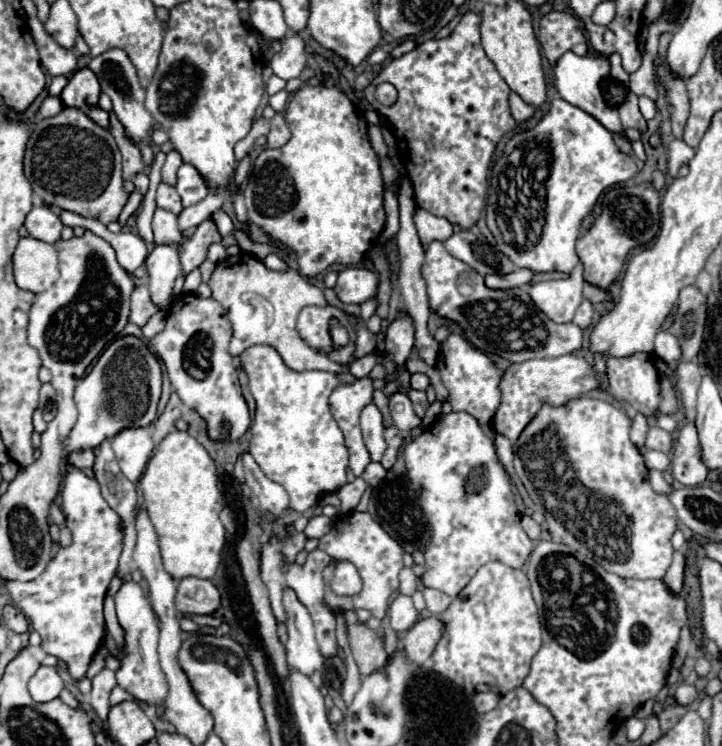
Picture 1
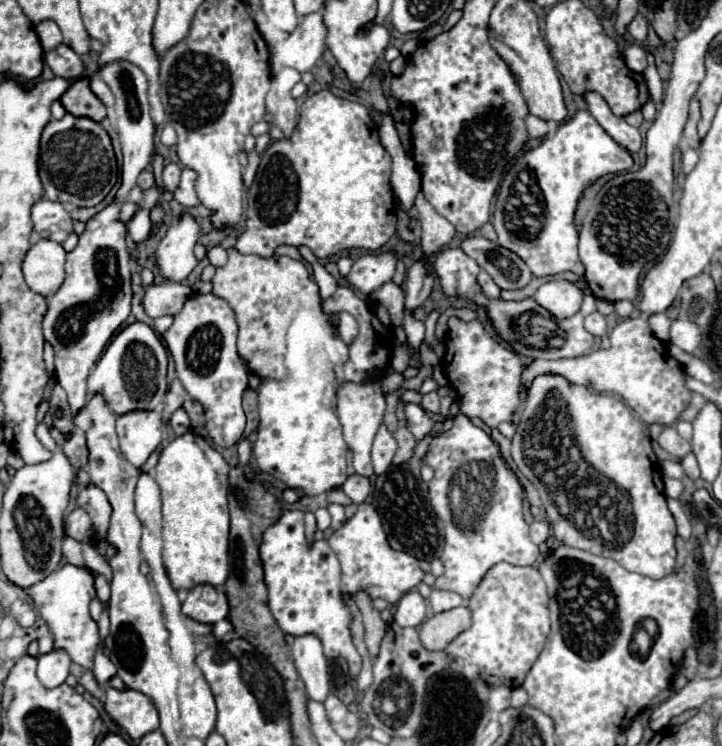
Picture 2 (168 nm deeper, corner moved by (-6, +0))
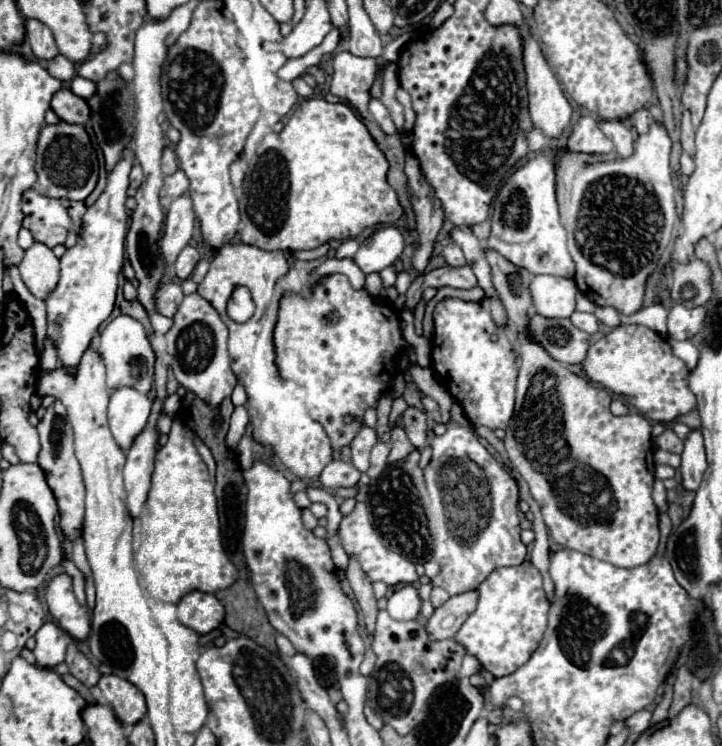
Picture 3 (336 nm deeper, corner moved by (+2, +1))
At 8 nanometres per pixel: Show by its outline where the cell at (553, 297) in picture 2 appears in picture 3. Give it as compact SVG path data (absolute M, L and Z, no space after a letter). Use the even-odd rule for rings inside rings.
M536 275L530 283L530 293L538 315L542 317L570 317L576 311L576 283L568 277Z

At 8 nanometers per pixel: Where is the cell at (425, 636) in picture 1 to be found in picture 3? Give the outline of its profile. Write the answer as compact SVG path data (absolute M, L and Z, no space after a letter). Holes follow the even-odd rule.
M466 591L460 595L452 595L442 607L434 611L434 615L426 623L426 631L434 641L450 639L458 633L466 617L476 609L478 605L478 591Z

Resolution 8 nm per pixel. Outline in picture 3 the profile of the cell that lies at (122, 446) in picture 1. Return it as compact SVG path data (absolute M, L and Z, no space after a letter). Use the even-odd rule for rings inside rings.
M120 387L110 393L108 423L122 449L128 449L130 441L134 441L134 437L144 429L150 415L150 405L152 401L132 387Z

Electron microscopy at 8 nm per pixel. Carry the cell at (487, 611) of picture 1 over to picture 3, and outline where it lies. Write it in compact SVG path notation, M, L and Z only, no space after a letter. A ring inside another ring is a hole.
M526 559L516 567L496 569L478 585L480 601L476 611L456 633L456 641L488 669L494 677L504 677L522 667L540 645L546 631L548 599L542 589L540 571Z

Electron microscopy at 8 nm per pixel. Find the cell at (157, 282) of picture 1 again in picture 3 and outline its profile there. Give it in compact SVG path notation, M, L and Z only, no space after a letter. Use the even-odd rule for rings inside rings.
M184 193L172 201L164 223L164 235L160 239L160 249L168 263L176 261L178 253L190 243L192 233L194 233L194 209L190 195Z

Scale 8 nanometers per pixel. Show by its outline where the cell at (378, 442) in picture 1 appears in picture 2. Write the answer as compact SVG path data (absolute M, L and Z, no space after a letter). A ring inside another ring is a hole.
M382 424L378 428L378 434L374 438L374 446L372 446L372 464L374 464L374 472L382 474L386 472L386 468L392 462L392 456L396 452L396 442L392 432L388 432L386 424Z

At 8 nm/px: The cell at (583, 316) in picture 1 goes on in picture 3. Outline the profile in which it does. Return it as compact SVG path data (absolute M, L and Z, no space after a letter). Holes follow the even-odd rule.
M576 311L576 313L572 313L570 321L572 321L578 329L582 329L582 331L586 331L586 333L596 333L596 331L598 331L598 325L594 323L594 315L590 315L590 313L580 313L580 311Z

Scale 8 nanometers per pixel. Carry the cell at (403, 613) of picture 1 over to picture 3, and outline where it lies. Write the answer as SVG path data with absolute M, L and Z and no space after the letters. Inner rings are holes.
M404 585L396 589L388 599L388 613L398 621L416 619L420 613L420 595L414 585Z

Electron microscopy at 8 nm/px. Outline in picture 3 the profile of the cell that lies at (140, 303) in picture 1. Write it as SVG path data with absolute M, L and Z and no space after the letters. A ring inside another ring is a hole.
M164 283L156 293L156 311L166 317L174 317L184 299L182 287L178 283Z

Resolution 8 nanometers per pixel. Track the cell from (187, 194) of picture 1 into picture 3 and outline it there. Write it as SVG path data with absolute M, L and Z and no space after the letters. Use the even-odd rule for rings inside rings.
M178 169L174 175L164 177L164 191L168 197L180 197L188 191L188 177L182 169Z

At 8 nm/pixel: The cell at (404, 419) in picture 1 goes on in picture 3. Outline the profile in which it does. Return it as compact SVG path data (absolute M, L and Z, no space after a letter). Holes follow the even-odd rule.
M408 407L402 415L402 425L404 425L404 431L406 431L410 443L418 451L422 451L426 447L426 431L428 431L424 411L420 411L416 407Z

